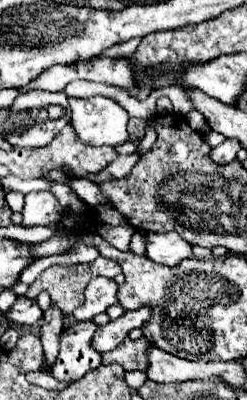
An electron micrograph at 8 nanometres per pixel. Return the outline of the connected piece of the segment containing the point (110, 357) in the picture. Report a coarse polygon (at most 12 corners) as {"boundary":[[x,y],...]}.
{"boundary":[[127,337],[101,353],[103,365],[119,363],[125,371],[147,371],[145,337]]}

